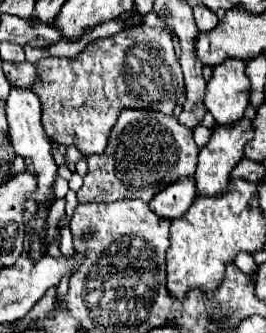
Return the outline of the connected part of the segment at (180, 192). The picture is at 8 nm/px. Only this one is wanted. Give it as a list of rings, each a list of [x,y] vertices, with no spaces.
[[[181,177],[175,181],[175,185],[169,185],[163,189],[163,193],[155,195],[155,201],[151,201],[151,209],[165,217],[165,219],[175,219],[187,213],[195,199],[195,185],[191,185],[191,177]]]

